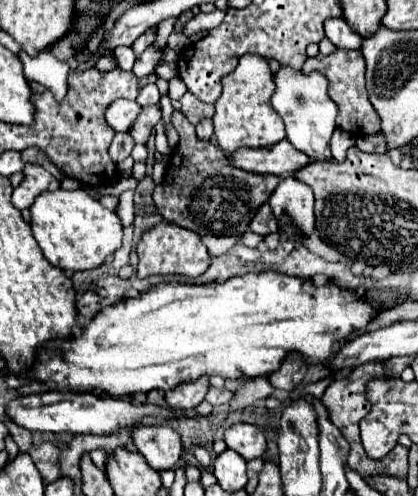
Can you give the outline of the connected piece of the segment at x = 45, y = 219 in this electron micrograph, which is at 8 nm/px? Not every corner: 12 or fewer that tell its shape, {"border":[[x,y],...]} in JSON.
{"border":[[85,190],[43,192],[31,232],[61,270],[91,270],[121,246],[113,210]]}

